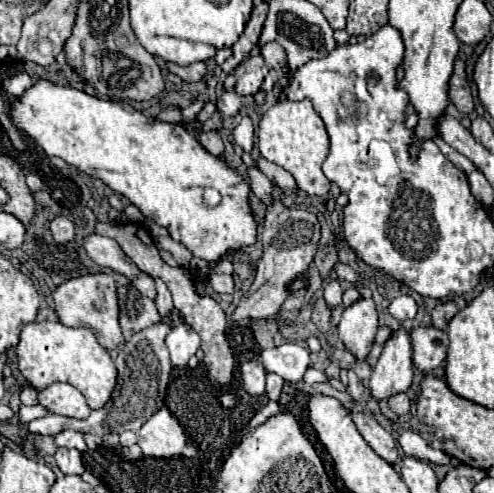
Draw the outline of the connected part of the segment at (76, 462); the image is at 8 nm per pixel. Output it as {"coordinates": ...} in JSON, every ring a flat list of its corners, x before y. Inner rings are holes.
{"coordinates":[[58,448,56,454,56,464,64,474,82,474,84,466,82,466,82,456,78,450,74,448]]}

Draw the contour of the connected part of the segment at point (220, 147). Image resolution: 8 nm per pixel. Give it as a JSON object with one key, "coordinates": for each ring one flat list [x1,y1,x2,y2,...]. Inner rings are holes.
{"coordinates":[[220,130,202,132,202,134,198,136,198,140,200,140,200,144,202,144,210,154,222,156,222,152,224,152,224,140,222,140,222,136,220,136]]}

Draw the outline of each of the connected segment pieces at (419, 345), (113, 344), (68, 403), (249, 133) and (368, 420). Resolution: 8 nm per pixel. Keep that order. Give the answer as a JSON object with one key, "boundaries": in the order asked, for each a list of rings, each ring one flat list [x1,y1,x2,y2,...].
{"boundaries":[[[434,326,414,328,410,332,410,338,412,338,412,350,414,350,412,362,418,370,428,374,434,368,442,366,448,350,448,334,444,330,438,330]],[[98,272,98,274,78,276,74,280,66,280,64,284,60,284,54,290,52,298,54,298,54,304,56,304,56,314,58,314,58,318,64,326,90,328,94,332,94,336,98,338,100,346,104,346,106,350,112,350,112,348,118,348,120,344,124,344,120,326,118,326,116,282,110,274]],[[56,382,46,390,42,390,38,394,38,400,46,410,54,414,62,414,70,418,86,418,90,414,90,406,86,404,84,396,70,384]],[[248,116,242,118,242,122,238,124,238,128,235,128,232,134,235,143,242,146,244,152,250,152,252,150,252,144,254,144,254,129,251,119]],[[350,410,350,418,354,420,362,438,372,446,372,450,378,456,382,456,390,464,398,462,398,448,396,448,396,440,392,438,392,434,388,434,372,416,368,416,364,412]]]}

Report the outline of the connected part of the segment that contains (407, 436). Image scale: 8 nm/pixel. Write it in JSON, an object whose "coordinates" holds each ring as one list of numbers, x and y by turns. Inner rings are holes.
{"coordinates":[[408,430,408,432,402,432,398,436,398,444,400,448,404,450,406,456,414,456,414,458,420,458,420,460,428,460,428,462,434,462,434,464,448,464,448,456,442,452,442,450,434,450,432,446,428,446,420,434]]}

